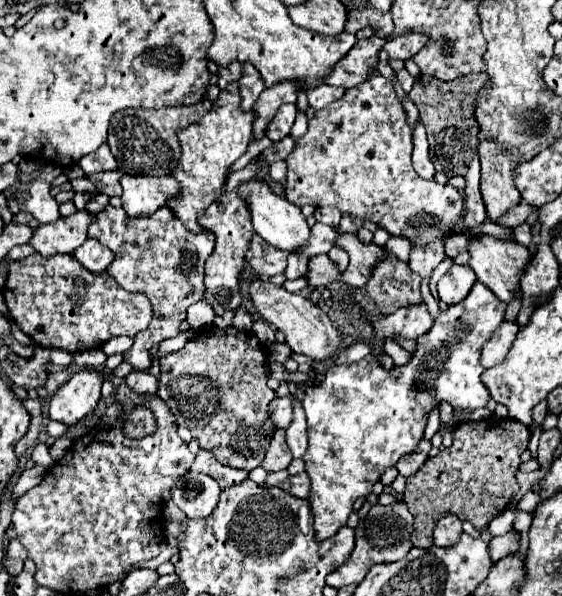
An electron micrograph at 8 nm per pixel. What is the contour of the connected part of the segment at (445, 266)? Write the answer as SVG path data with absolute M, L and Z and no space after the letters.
M446 258L445 260L442 261L442 263L440 263L440 265L438 265L438 267L436 267L436 269L434 269L434 271L432 273L432 277L431 277L430 283L429 283L429 288L431 290L432 296L437 301L439 300L439 296L438 296L437 289L436 289L435 285L437 284L439 279L442 277L442 275L445 274L453 264L454 264L453 259Z

